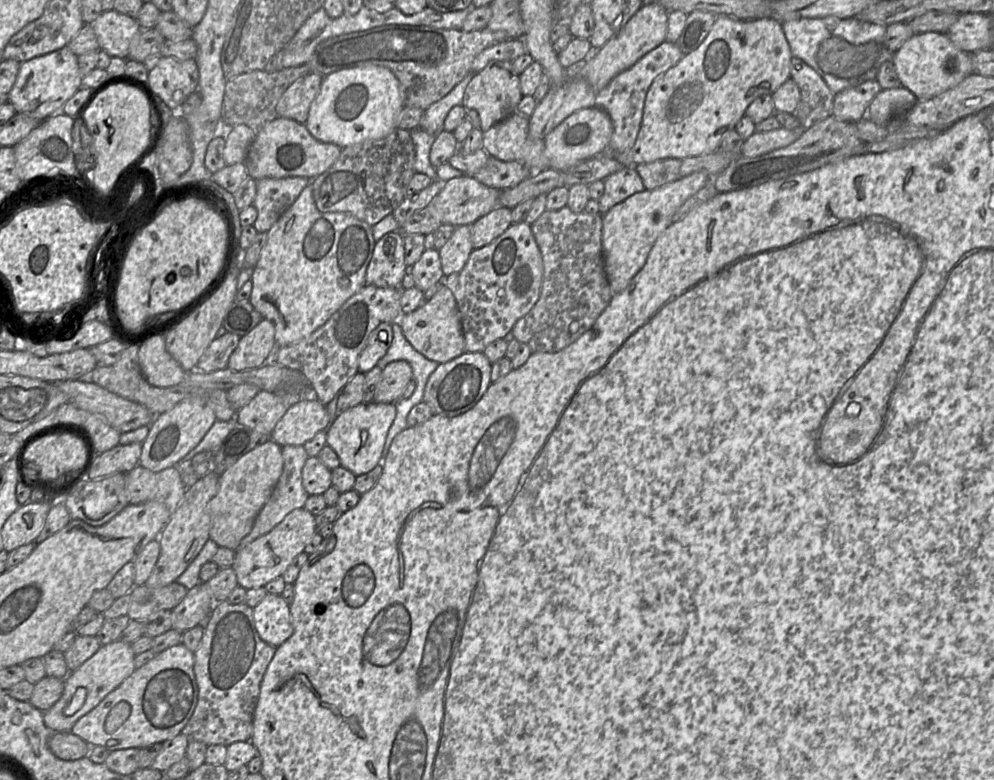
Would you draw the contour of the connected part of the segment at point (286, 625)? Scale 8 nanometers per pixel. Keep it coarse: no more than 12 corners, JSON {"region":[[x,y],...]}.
{"region":[[267,593],[253,608],[260,638],[278,648],[293,634],[291,608]]}

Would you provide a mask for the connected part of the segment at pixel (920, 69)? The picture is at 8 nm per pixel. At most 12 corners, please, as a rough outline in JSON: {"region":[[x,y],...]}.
{"region":[[946,33],[914,34],[892,53],[901,87],[933,98],[973,74]]}

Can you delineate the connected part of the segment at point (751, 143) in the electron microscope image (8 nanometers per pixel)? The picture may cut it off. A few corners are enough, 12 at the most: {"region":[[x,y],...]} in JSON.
{"region":[[803,130],[755,132],[738,156],[752,158],[795,142]]}

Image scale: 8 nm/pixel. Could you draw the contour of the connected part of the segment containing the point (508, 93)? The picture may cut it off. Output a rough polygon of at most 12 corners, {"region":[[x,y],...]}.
{"region":[[512,61],[473,73],[462,105],[482,132],[516,112],[523,97]]}

